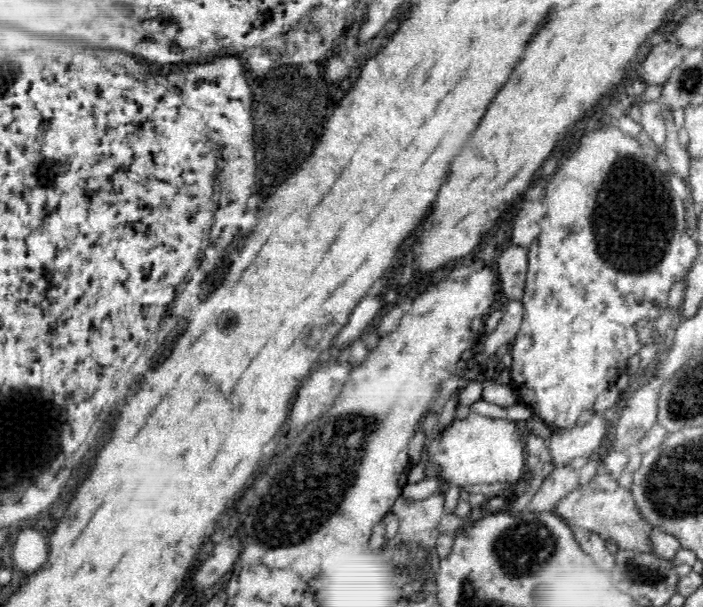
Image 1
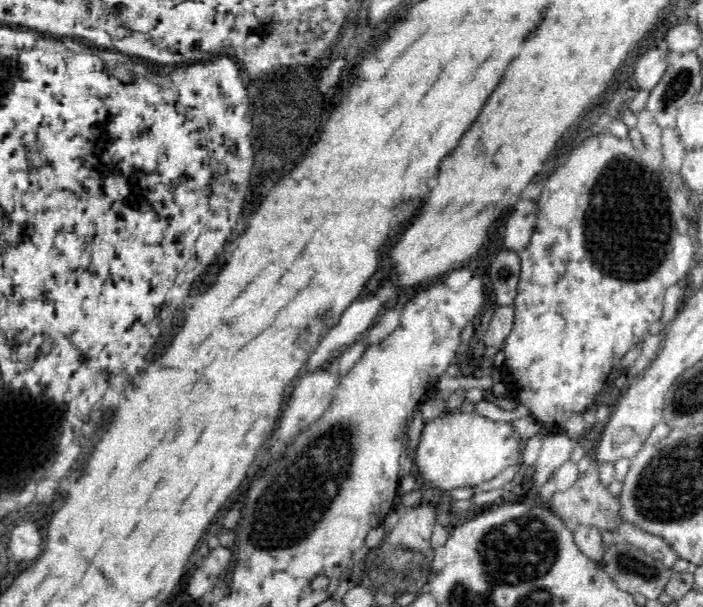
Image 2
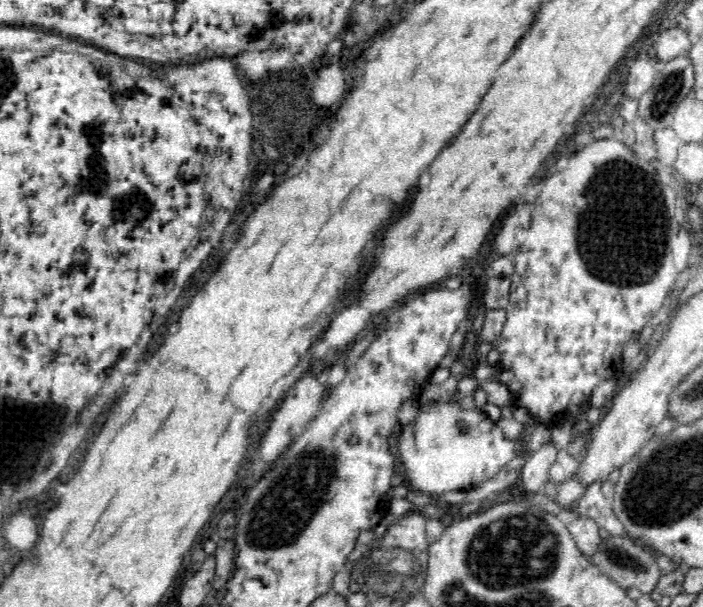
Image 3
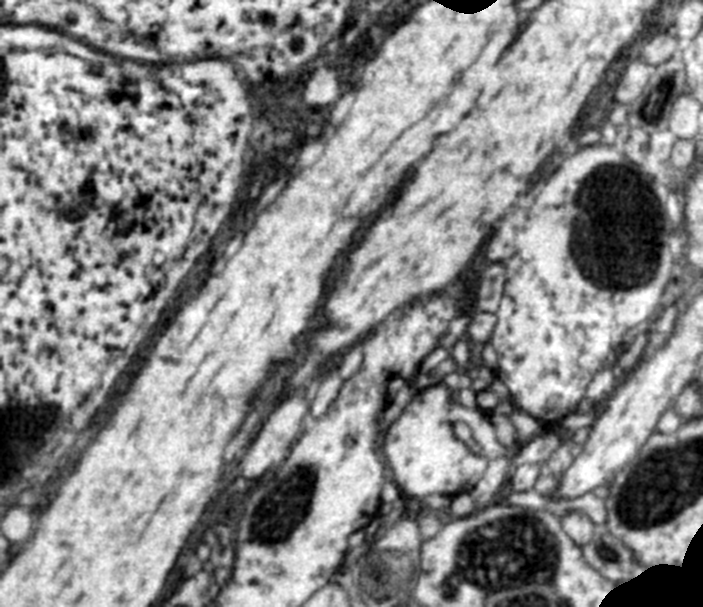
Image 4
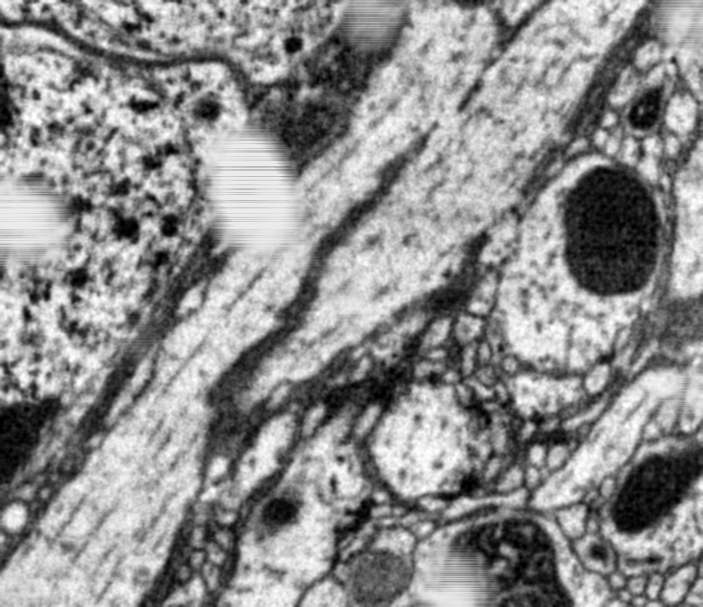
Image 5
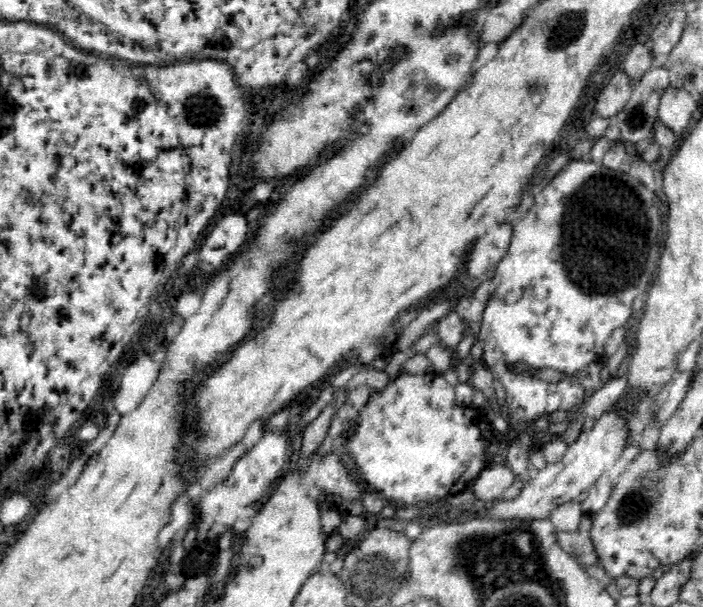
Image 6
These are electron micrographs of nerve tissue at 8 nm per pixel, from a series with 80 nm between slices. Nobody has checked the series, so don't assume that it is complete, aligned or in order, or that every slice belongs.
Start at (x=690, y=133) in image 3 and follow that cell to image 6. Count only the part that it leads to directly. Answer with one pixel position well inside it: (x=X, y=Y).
(x=676, y=109)

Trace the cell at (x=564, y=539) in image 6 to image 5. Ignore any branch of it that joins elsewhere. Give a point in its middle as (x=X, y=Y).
(x=596, y=553)

